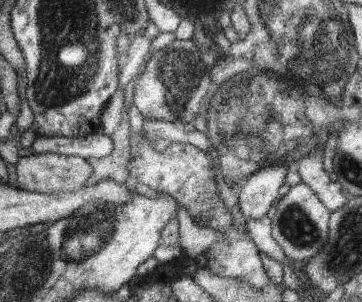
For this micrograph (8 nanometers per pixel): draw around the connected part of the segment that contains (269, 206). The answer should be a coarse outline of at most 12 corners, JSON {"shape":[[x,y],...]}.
{"shape":[[271,163],[238,190],[245,218],[271,215],[288,167]]}

